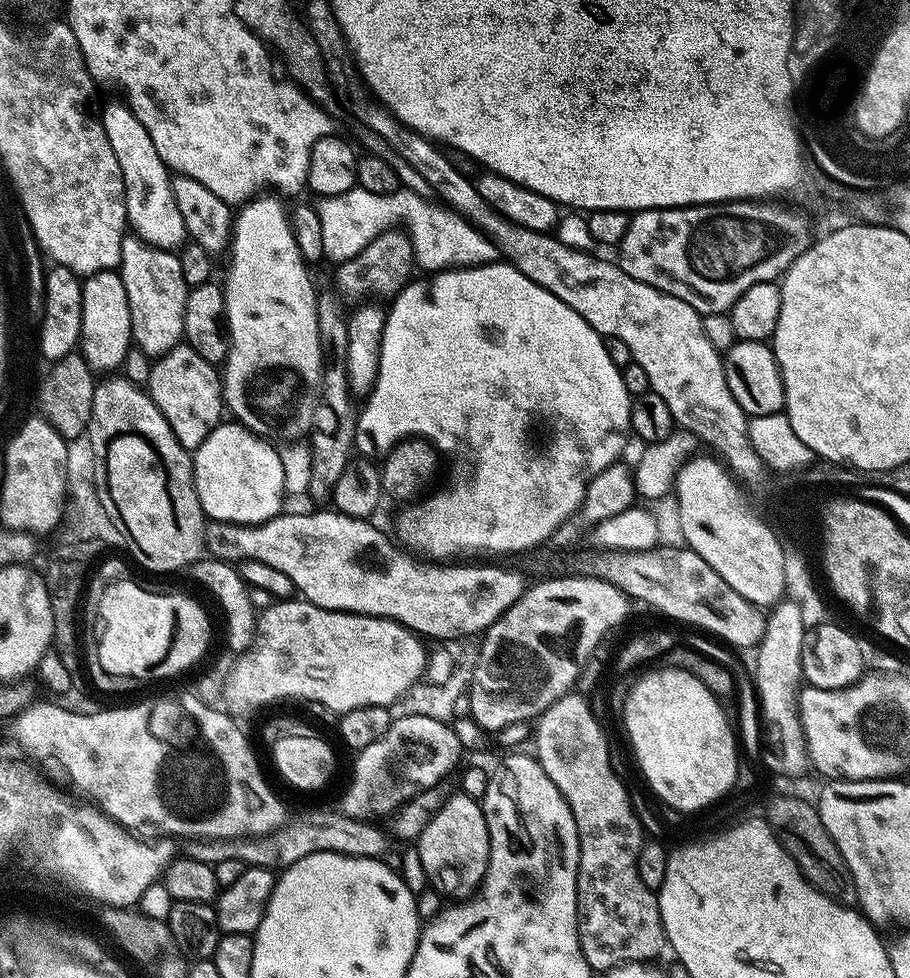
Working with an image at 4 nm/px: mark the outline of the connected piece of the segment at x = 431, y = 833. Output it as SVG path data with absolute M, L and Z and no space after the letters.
M463 794L449 795L430 818L414 846L422 858L422 870L426 870L428 884L441 897L467 898L473 895L484 881L490 854L490 834L481 801Z

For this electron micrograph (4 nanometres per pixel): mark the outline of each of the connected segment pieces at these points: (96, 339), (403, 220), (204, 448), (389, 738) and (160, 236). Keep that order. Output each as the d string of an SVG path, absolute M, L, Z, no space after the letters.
M119 271L99 272L87 277L82 284L82 326L80 327L80 343L78 351L86 363L97 373L108 374L111 368L119 369L124 356L133 347L132 327L130 326L130 306L126 302L126 286L122 286Z
M355 188L346 194L323 197L316 209L322 226L325 257L339 264L357 256L382 233L403 228L412 243L415 265L425 272L494 264L501 259L500 251L488 236L462 219L459 213L446 209L437 201L430 201L431 199L405 188L392 195L372 194Z
M221 422L194 450L192 473L198 502L209 521L264 524L281 515L286 501L280 453L239 422Z
M398 717L393 719L390 730L378 738L378 742L366 746L361 752L355 753L356 761L352 764L352 781L344 792L342 811L345 816L353 816L356 820L365 822L375 821L375 816L389 817L396 809L402 807L406 801L412 800L422 788L433 788L441 783L452 771L457 771L456 763L462 757L462 749L458 742L458 735L451 723L428 717Z
M123 102L106 105L104 113L99 113L98 119L106 130L106 138L110 138L114 158L118 158L122 166L128 228L152 248L179 249L185 243L187 228L175 202L173 177L162 162L162 158L158 158L158 150L154 150L154 142L150 142L146 126L138 122L136 115Z

